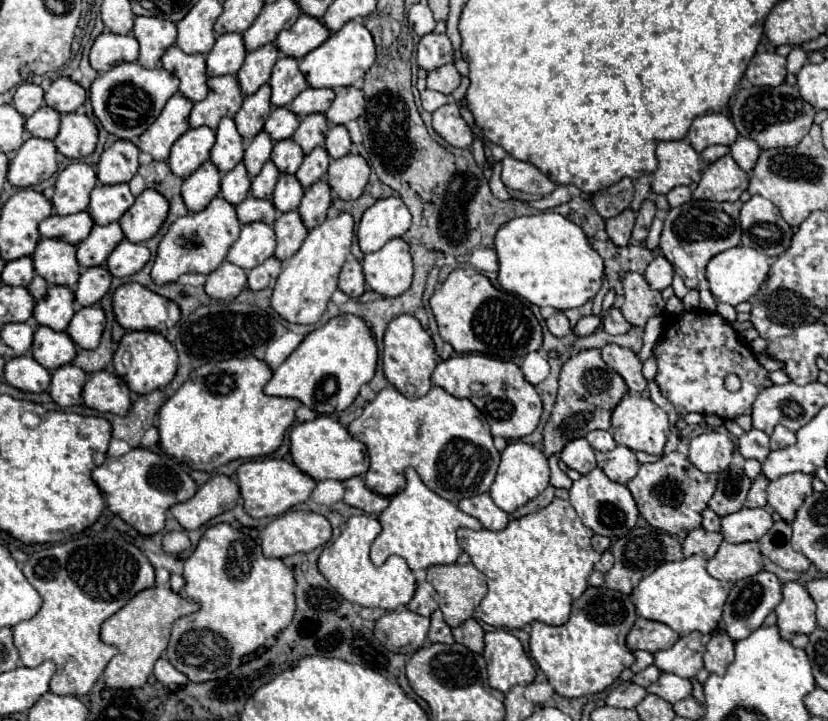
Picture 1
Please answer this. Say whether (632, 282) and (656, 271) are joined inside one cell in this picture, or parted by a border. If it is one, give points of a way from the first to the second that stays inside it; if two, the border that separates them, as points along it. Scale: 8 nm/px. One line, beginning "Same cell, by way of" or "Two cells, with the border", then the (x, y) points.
Two cells, with the border (644, 275), (648, 287), (651, 288), (651, 290), (656, 290), (661, 293)

